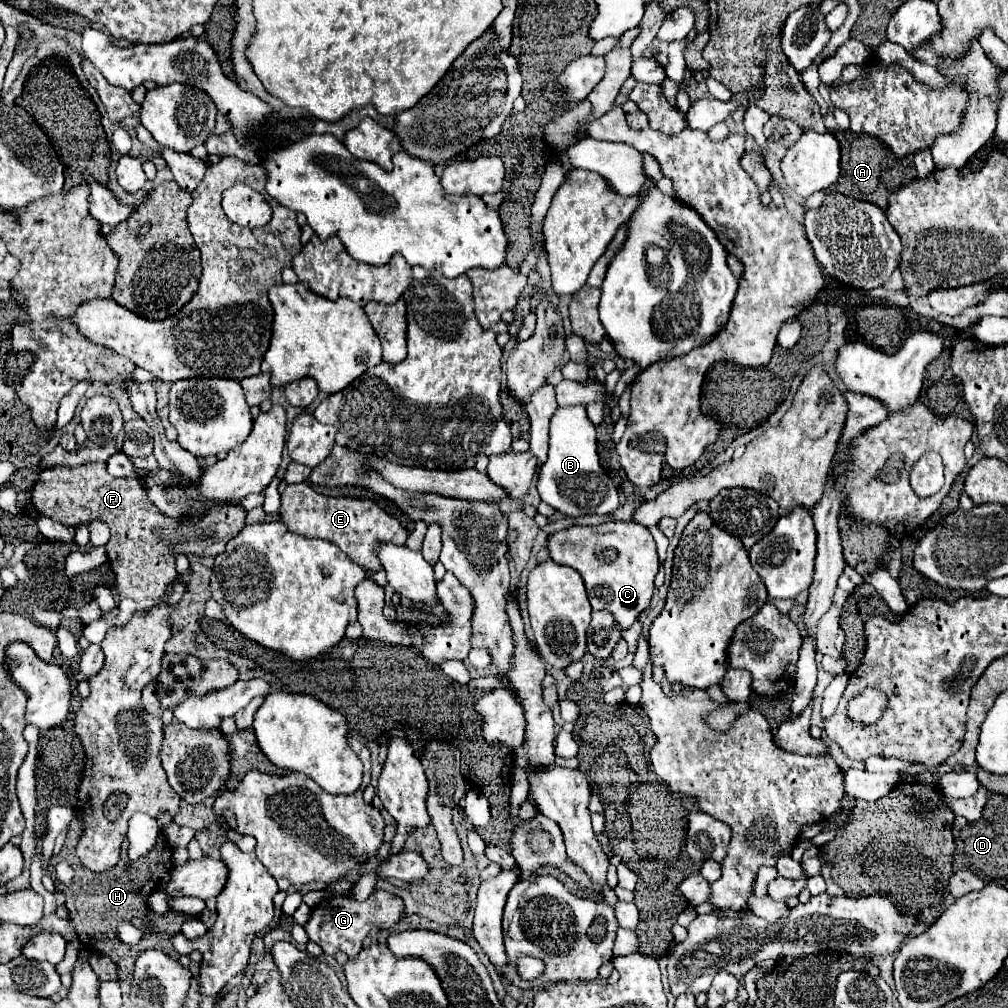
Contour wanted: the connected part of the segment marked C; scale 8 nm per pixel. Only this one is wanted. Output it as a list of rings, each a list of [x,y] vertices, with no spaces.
[[[609,521],[599,525],[575,525],[547,539],[549,557],[559,565],[569,565],[581,573],[593,609],[609,609],[623,629],[649,605],[653,579],[659,569],[655,539],[637,521]]]

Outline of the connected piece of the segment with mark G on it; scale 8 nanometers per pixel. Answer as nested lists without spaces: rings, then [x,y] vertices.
[[[383,889],[373,891],[365,903],[359,903],[357,899],[353,899],[353,895],[331,895],[331,897],[323,897],[321,903],[311,909],[311,917],[303,925],[303,929],[307,931],[309,941],[323,947],[325,955],[335,955],[343,951],[349,957],[357,957],[363,939],[373,927],[389,929],[397,925],[403,919],[403,915],[405,915],[405,901]]]

